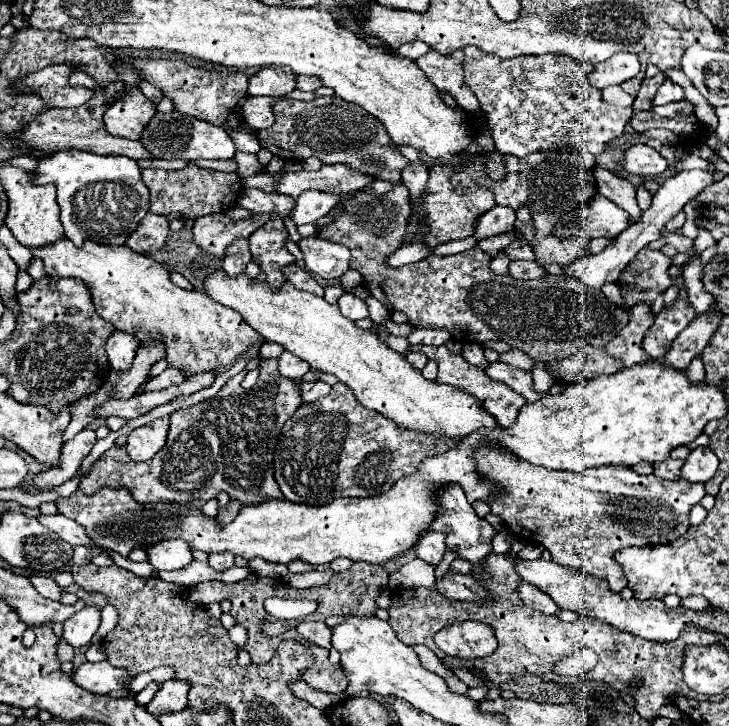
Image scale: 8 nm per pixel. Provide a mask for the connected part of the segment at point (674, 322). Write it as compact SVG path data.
M678 298L672 308L662 310L662 312L656 316L654 324L650 326L650 330L648 330L646 336L644 336L644 342L642 342L644 350L646 350L652 358L660 360L660 358L668 352L670 344L674 342L674 338L676 338L676 336L690 324L690 320L694 320L694 318L696 318L696 312L694 312L692 304L688 304L686 300Z

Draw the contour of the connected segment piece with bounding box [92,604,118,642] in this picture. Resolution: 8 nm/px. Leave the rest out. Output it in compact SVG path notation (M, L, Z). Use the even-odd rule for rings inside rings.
M106 604L106 606L102 608L100 628L98 628L98 632L94 634L94 640L92 640L92 642L100 642L116 624L118 624L118 622L114 622L114 606L112 606L112 604Z

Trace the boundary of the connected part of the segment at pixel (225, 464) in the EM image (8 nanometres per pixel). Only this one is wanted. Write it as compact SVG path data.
M260 360L260 378L254 388L244 390L240 386L242 374L230 378L222 390L208 398L206 402L176 410L170 416L170 432L166 446L148 462L134 462L126 454L126 446L114 444L110 450L102 454L100 460L94 462L88 476L82 478L78 484L78 490L86 496L96 494L100 488L126 488L130 490L132 498L140 504L156 504L156 502L170 502L170 504L182 504L188 508L202 508L208 500L216 498L220 492L226 492L230 500L238 500L240 504L262 504L272 498L284 500L276 480L274 480L274 464L272 454L278 440L278 434L284 426L284 422L296 412L296 408L302 404L302 392L296 388L294 380L280 378L278 382L278 362L276 360Z

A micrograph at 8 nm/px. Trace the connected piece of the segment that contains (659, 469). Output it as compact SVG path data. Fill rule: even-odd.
M664 460L654 464L654 476L662 478L662 480L678 480L680 478L680 468L682 468L684 460Z

